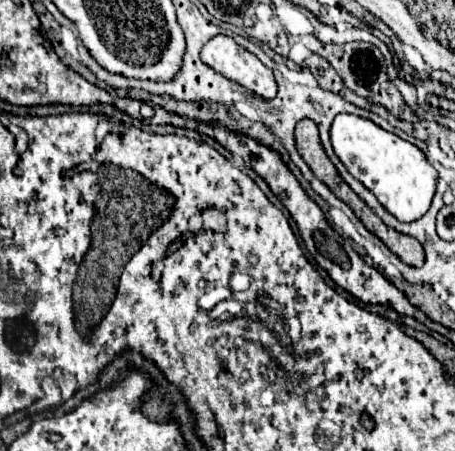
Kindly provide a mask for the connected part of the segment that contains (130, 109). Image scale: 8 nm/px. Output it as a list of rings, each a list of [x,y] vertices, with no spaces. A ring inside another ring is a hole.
[[[110,97],[110,103],[114,103],[118,109],[134,115],[134,117],[140,117],[140,107],[142,107],[142,101],[138,99],[132,99],[132,97]]]

